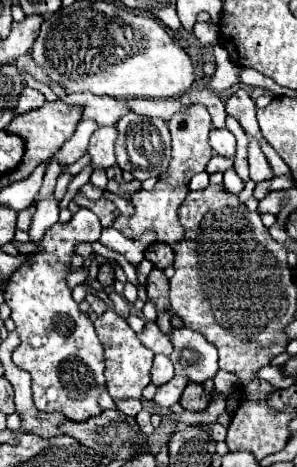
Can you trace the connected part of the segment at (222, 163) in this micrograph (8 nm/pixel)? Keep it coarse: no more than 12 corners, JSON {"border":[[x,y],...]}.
{"border":[[218,157],[208,161],[206,171],[226,171],[232,167],[232,159]]}

